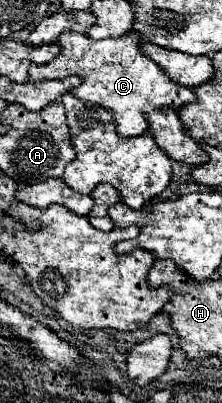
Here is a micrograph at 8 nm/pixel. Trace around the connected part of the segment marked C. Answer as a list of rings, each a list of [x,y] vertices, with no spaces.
[[[66,30],[64,34],[60,34],[58,44],[62,50],[52,62],[28,68],[30,80],[66,78],[68,74],[78,74],[82,78],[82,84],[72,92],[86,102],[112,110],[118,134],[124,138],[144,134],[148,130],[146,116],[152,110],[160,108],[176,110],[196,100],[192,88],[172,82],[172,78],[168,78],[168,74],[164,74],[164,70],[160,70],[160,66],[156,66],[156,62],[152,62],[140,50],[140,36],[134,32],[128,32],[120,38],[92,40],[88,38],[88,34],[76,34],[72,30]]]

